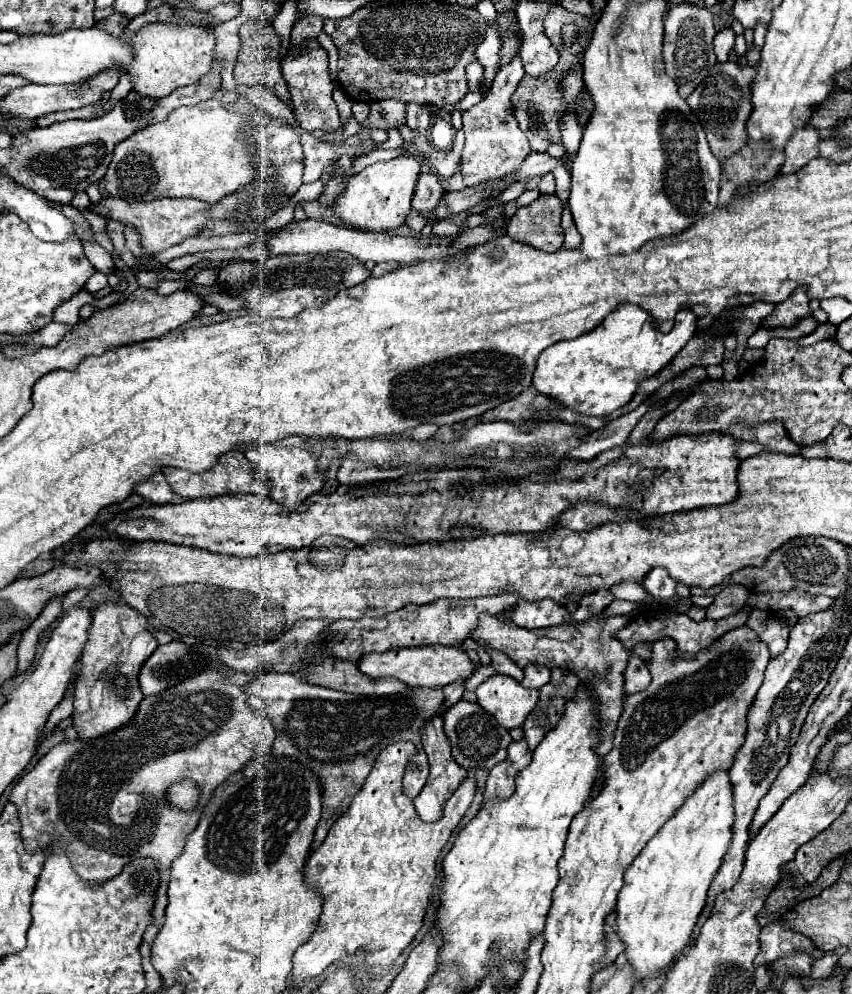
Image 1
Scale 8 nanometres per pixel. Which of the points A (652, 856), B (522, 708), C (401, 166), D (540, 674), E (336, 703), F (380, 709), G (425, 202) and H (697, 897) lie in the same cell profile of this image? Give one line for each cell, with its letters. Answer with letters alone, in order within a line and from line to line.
A H
B
C
D
E F
G

